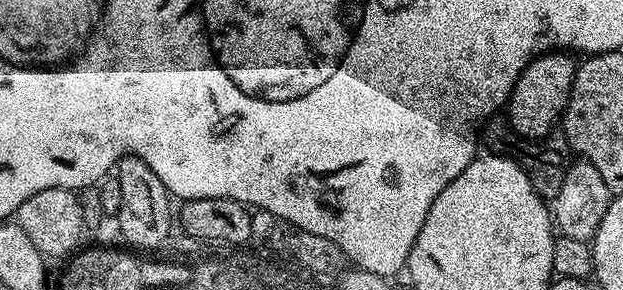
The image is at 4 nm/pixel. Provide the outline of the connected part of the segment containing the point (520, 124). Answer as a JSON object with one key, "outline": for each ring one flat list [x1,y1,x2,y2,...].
{"outline":[[546,52,527,64,507,103,507,121,516,134,541,140,544,134,552,132,556,122,558,125,562,121,578,67,578,63,569,58,572,57,565,52]]}

